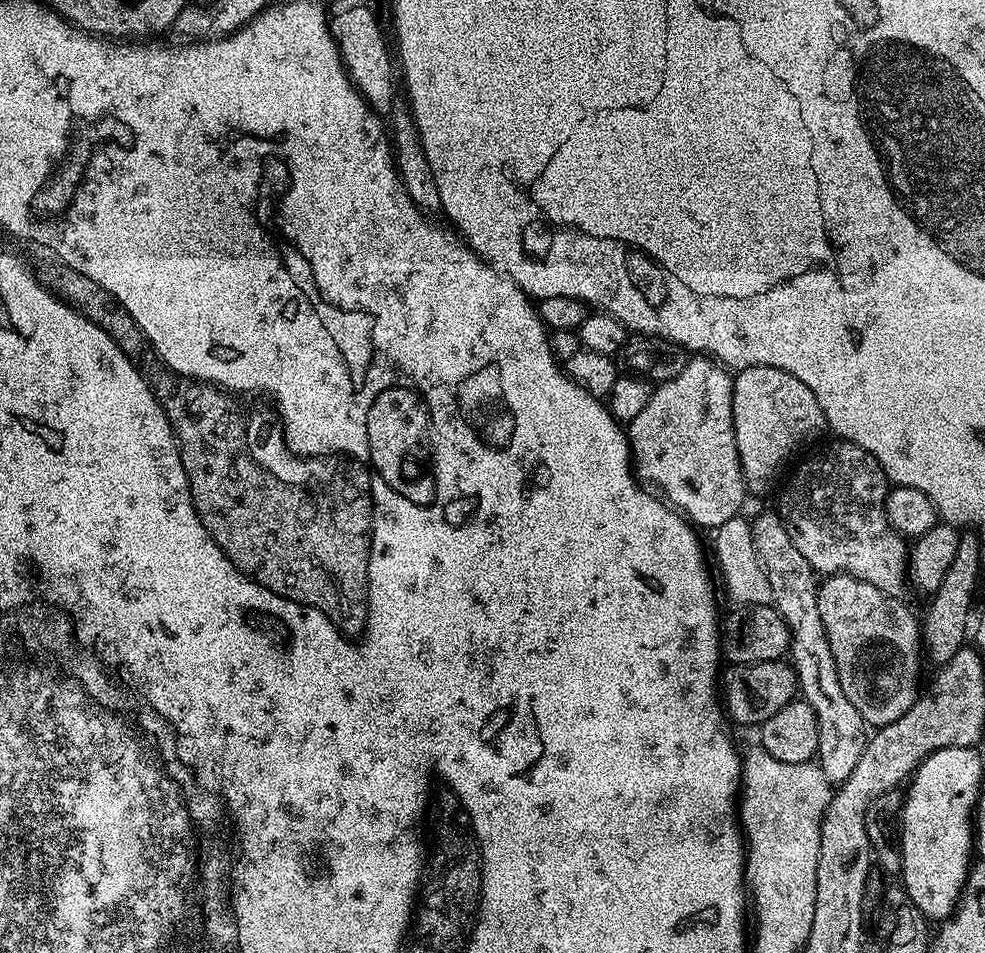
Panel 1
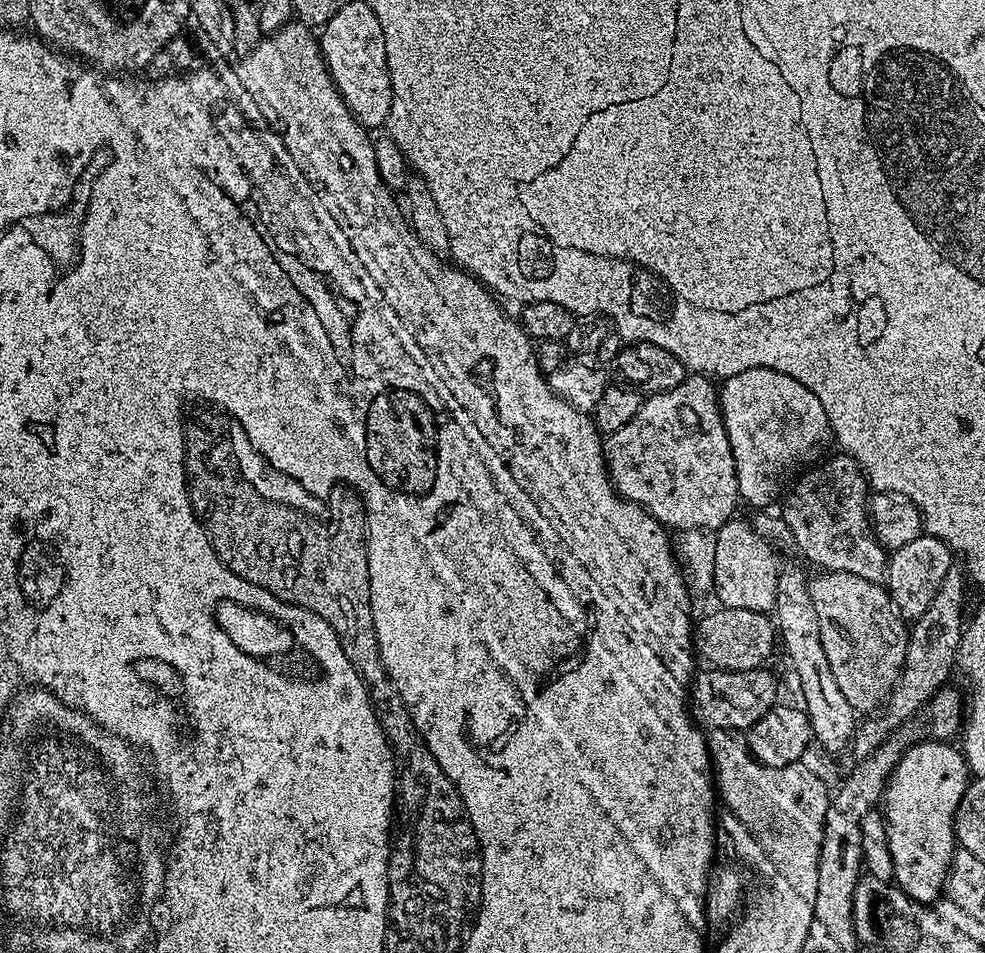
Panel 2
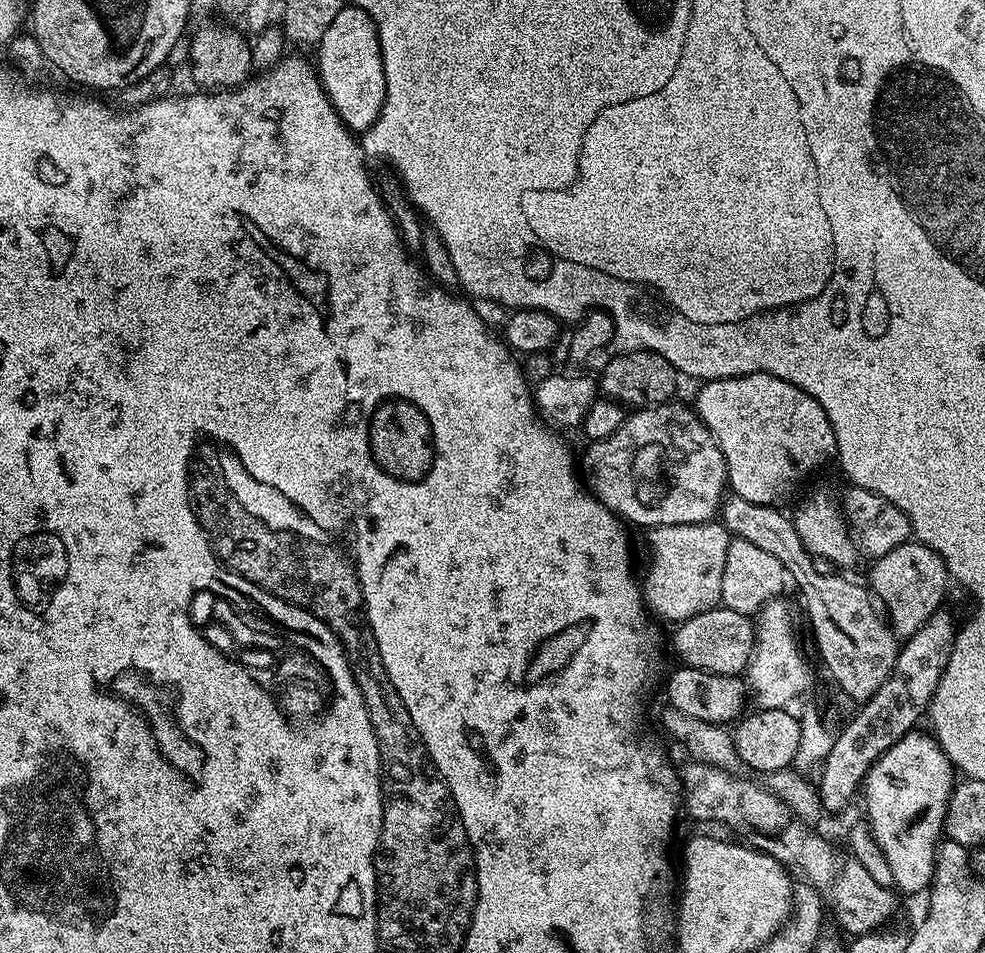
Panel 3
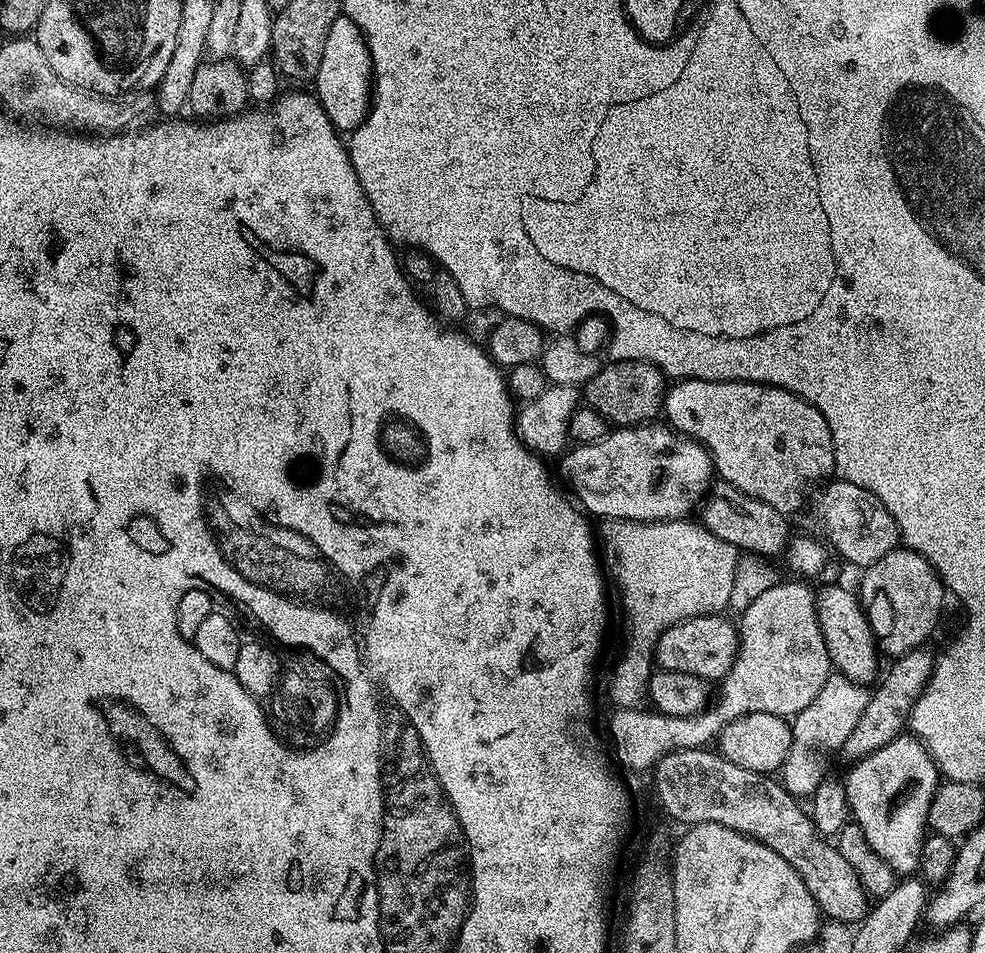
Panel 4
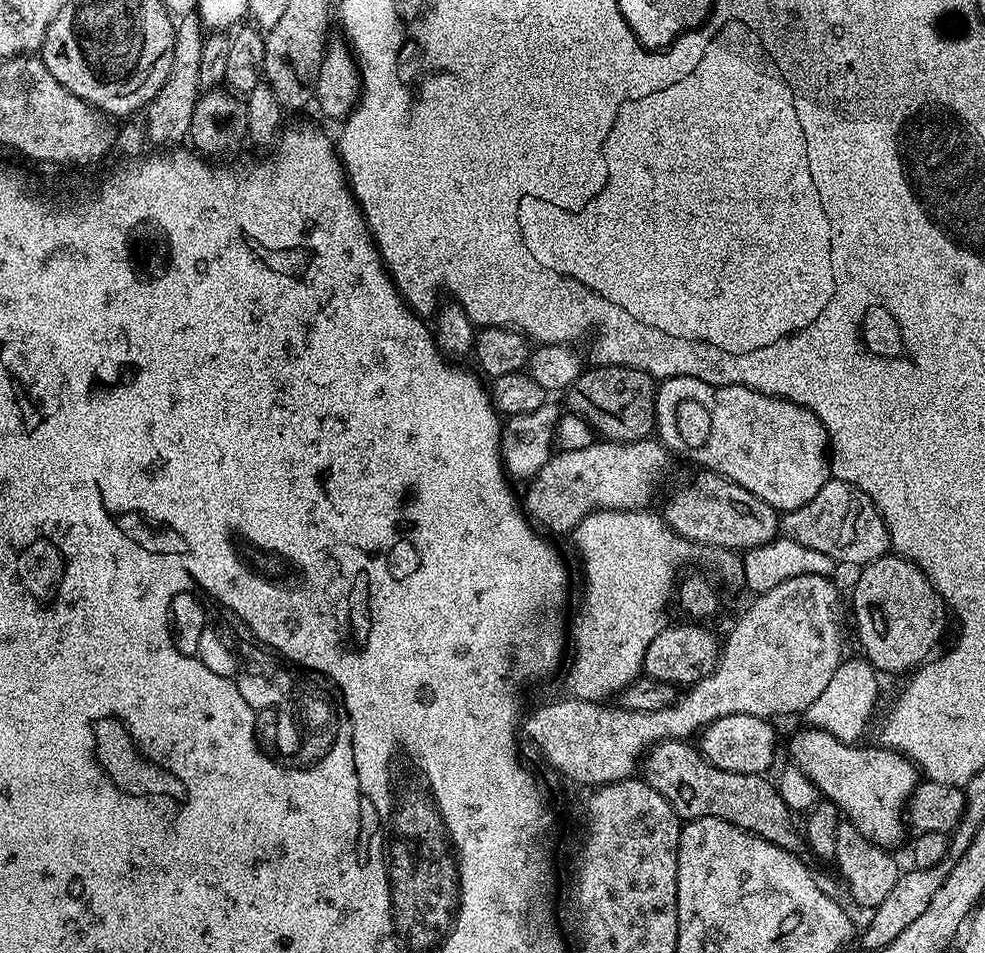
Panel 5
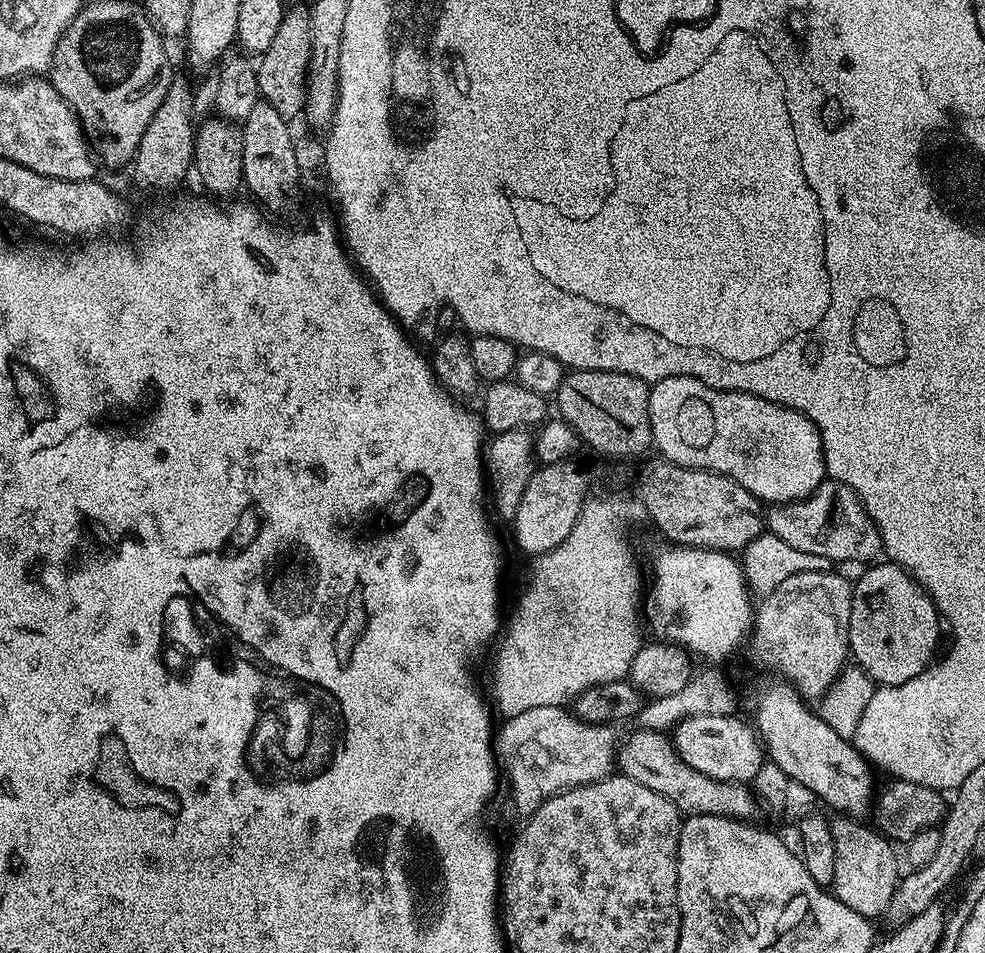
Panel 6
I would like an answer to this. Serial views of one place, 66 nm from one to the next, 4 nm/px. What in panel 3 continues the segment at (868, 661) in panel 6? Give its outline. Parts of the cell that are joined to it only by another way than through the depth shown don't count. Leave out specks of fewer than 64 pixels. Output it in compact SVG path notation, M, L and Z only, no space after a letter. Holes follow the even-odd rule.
M909 542L894 546L890 554L875 557L872 568L871 591L886 609L886 619L897 637L907 638L918 631L935 612L941 611L950 577L943 558L930 546Z

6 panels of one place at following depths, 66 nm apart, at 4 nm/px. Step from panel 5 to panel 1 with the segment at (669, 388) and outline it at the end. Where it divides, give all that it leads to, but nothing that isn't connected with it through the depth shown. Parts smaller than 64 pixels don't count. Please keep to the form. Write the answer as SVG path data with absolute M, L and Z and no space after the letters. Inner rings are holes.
M750 366L735 373L732 381L732 413L738 458L744 471L744 487L751 495L753 492L756 496L764 496L772 487L775 489L776 479L789 471L790 465L801 455L799 452L811 440L818 439L826 432L822 406L818 406L818 398L810 394L810 386L798 382L794 374L786 374L786 370L778 370L774 366Z

